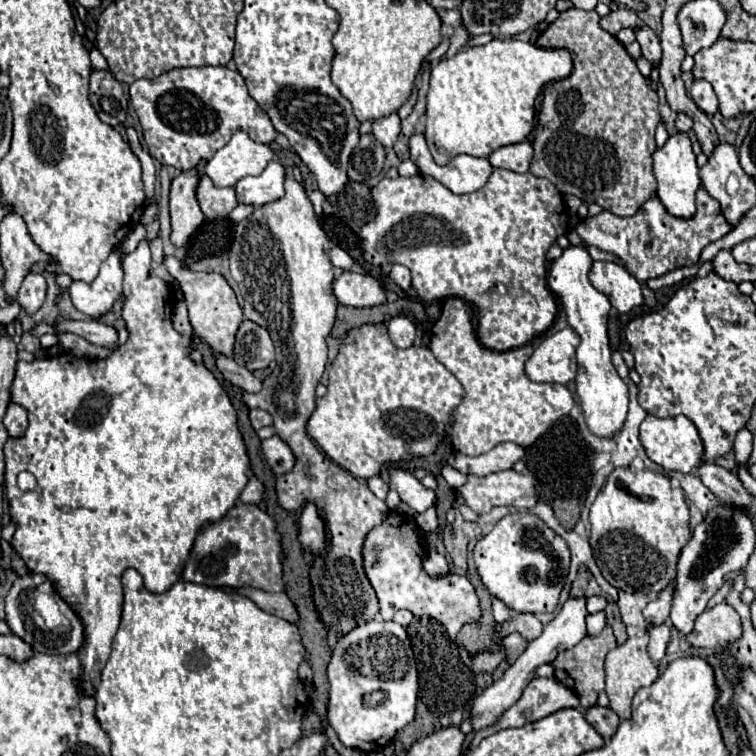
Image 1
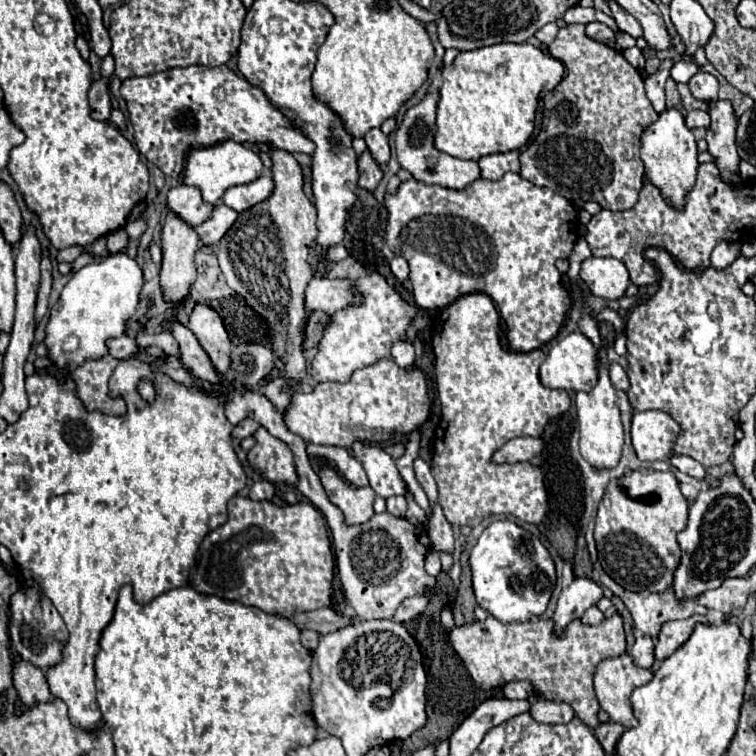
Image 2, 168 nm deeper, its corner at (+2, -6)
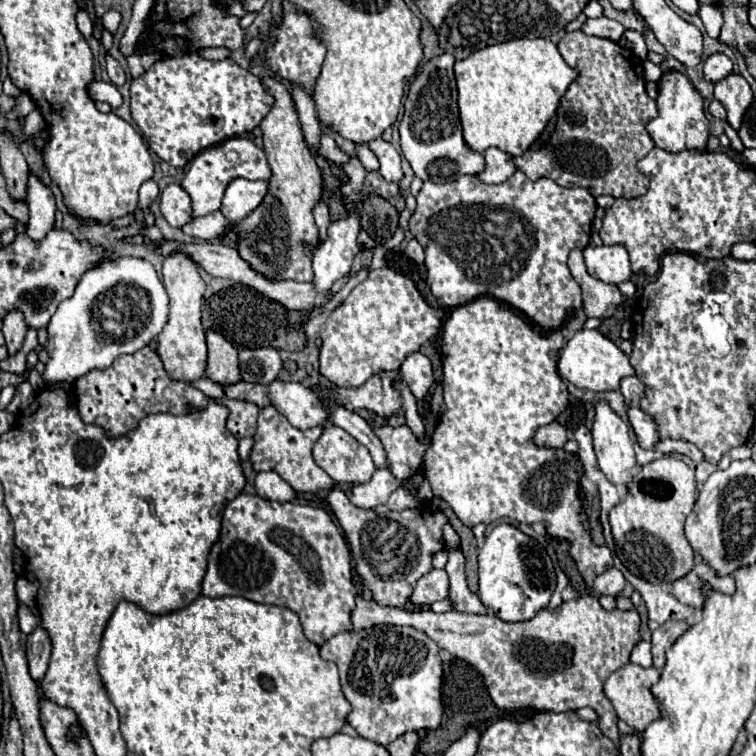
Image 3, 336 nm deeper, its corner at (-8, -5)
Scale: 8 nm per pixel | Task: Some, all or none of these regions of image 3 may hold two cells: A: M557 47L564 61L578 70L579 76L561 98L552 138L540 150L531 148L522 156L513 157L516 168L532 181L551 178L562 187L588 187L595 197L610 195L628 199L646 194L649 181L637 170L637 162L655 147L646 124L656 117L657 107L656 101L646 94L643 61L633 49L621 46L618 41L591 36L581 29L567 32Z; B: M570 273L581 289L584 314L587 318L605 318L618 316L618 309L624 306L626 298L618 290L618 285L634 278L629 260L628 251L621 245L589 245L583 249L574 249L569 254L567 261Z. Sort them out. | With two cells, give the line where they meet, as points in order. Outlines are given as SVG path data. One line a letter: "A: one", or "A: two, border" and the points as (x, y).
A: one
B: two, border (582, 249), (582, 258), (586, 270), (601, 281), (617, 285)

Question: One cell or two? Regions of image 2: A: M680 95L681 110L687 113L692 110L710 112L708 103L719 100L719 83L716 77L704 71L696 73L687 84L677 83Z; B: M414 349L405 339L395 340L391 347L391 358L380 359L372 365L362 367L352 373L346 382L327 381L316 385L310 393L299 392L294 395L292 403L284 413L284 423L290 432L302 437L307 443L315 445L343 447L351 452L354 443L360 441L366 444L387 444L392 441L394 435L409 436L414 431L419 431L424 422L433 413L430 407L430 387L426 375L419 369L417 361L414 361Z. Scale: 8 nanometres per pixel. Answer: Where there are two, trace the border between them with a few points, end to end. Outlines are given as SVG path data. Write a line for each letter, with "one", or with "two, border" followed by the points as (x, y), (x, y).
A: two, border (687, 84), (686, 86), (690, 93), (707, 104)
B: two, border (391, 357), (400, 366), (410, 367), (417, 364)

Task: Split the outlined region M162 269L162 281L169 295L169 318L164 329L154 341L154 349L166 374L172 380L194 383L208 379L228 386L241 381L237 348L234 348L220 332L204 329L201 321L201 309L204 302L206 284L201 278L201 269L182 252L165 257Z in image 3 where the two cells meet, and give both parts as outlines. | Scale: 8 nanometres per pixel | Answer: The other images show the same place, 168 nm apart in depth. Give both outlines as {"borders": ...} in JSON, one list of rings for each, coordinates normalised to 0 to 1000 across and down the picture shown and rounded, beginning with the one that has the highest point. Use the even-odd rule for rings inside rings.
{"borders":[[[[241,333],[218,340],[214,356],[214,372],[224,390],[224,421],[217,435],[204,451],[204,462],[220,495],[228,503],[257,507],[271,501],[274,480],[274,450],[266,425],[266,409],[270,399],[272,376],[266,368],[266,356]]],[[[274,435],[274,480],[271,501],[291,511],[313,508],[319,504],[313,460],[310,460],[291,439]]]]}

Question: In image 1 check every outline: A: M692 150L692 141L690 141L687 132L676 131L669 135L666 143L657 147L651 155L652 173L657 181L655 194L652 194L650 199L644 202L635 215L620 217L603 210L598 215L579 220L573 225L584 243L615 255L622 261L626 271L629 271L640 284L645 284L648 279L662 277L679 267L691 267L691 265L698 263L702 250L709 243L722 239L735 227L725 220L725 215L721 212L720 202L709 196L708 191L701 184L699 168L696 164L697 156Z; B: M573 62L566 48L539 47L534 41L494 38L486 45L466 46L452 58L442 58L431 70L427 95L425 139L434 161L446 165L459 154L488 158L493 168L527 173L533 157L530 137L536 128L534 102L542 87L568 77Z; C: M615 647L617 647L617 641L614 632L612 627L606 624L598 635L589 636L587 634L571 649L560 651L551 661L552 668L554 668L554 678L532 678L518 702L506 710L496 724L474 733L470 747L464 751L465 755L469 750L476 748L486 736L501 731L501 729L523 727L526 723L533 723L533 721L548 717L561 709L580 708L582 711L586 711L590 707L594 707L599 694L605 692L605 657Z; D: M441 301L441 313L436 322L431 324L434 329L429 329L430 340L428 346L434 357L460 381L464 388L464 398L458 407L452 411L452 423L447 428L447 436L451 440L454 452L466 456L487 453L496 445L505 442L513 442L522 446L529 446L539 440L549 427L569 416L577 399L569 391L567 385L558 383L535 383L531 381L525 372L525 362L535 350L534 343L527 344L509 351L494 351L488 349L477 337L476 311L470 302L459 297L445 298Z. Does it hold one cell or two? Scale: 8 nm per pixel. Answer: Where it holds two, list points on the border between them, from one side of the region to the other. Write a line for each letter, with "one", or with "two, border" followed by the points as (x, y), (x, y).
A: two, border (701, 184), (694, 195), (695, 211), (687, 218), (671, 214), (663, 206), (656, 193)
B: two, border (529, 139), (499, 146), (486, 157)
C: two, border (554, 678), (574, 694), (580, 707)
D: one

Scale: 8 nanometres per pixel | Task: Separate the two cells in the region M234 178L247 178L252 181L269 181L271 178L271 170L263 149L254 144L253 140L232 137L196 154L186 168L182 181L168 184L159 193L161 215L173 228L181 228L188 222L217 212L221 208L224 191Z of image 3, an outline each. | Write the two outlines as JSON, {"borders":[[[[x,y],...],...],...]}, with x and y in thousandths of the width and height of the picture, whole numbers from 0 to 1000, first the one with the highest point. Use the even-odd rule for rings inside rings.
{"borders":[[[[307,181],[286,193],[265,200],[254,210],[237,242],[254,269],[254,292],[291,278],[296,253],[310,235],[327,238],[351,238],[358,235],[358,225],[348,197],[336,190],[335,185],[321,181]]],[[[222,243],[210,255],[212,280],[229,302],[239,302],[254,292],[254,269],[238,243]]]]}

